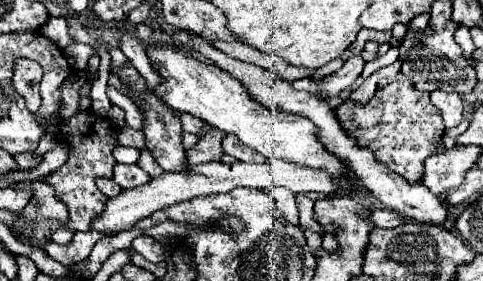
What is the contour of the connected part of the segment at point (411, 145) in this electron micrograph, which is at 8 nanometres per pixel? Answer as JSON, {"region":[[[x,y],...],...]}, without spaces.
{"region":[[[405,80],[377,88],[375,96],[367,104],[355,104],[349,98],[341,100],[335,108],[335,116],[343,132],[353,138],[357,146],[371,150],[381,164],[411,184],[423,178],[423,162],[427,156],[435,154],[437,142],[445,132],[441,112],[429,102],[429,94],[425,96]]]}

